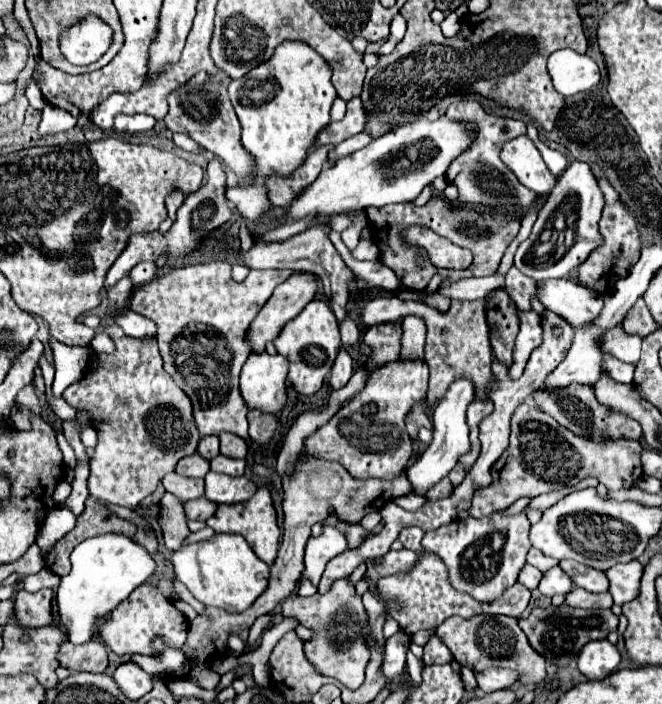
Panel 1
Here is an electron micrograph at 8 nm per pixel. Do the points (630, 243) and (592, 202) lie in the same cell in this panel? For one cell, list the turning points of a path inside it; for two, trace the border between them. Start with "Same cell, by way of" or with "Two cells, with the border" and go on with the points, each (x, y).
Two cells, with the border (579, 268), (595, 249), (601, 247), (603, 242), (601, 232), (599, 231), (599, 221), (605, 206), (605, 198), (597, 178)

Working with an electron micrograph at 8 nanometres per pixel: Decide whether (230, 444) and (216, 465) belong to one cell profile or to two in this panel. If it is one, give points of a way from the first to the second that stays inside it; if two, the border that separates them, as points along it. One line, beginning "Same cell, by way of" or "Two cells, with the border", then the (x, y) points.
Two cells, with the border (220, 454), (226, 455), (227, 457), (232, 457), (233, 459), (247, 460)

